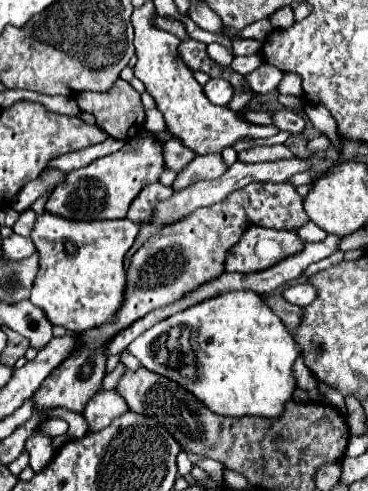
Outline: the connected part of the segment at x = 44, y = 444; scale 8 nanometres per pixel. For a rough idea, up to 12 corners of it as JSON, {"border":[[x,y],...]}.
{"border":[[33,432],[25,448],[41,472],[55,454],[51,438]]}

